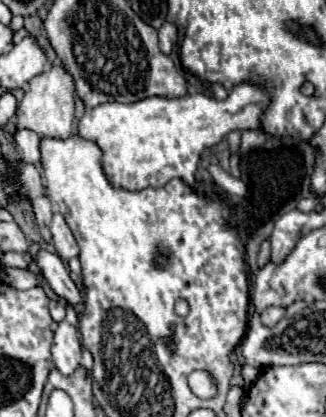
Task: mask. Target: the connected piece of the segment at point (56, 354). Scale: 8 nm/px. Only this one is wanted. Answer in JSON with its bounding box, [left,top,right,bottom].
[52,298,80,376]

